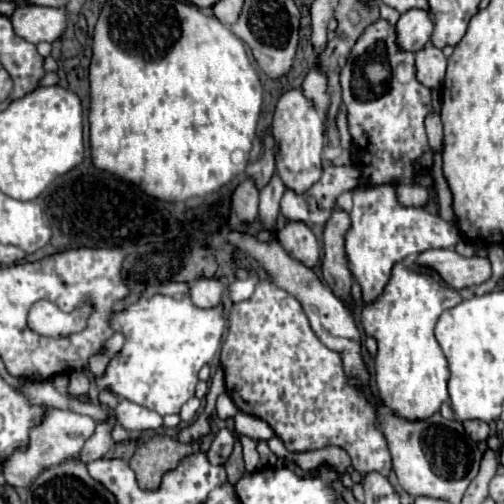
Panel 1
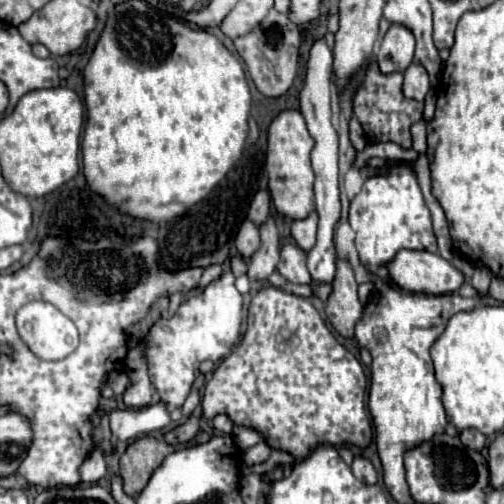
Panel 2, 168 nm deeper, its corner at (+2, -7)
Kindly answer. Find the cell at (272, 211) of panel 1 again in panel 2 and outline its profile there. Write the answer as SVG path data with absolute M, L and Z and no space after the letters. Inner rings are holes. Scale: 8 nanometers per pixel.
M268 216L268 220L260 224L260 238L262 238L262 244L258 252L250 258L250 268L248 268L250 280L268 278L278 266L280 236L278 236L278 226L276 226L274 216Z

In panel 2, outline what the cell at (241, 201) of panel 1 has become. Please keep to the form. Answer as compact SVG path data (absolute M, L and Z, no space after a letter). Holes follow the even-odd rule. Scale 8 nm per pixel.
M244 218L238 234L236 234L236 248L238 252L244 256L244 260L250 260L250 256L258 250L260 244L260 234L258 234L258 226L250 220Z

